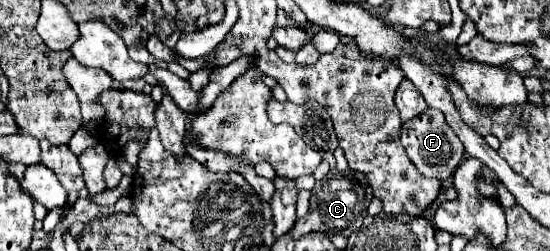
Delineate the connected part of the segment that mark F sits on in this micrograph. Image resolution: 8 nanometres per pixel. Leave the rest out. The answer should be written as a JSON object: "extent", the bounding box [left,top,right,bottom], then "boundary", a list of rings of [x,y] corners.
{"extent":[401,107,465,181],"boundary":[[[431,107],[421,117],[403,123],[401,143],[403,143],[409,159],[415,163],[415,167],[425,177],[435,177],[435,179],[441,179],[441,181],[449,179],[455,173],[455,169],[461,165],[463,153],[465,153],[461,141],[457,139],[453,129],[445,123],[443,113],[437,111],[437,109],[431,109]]]}

